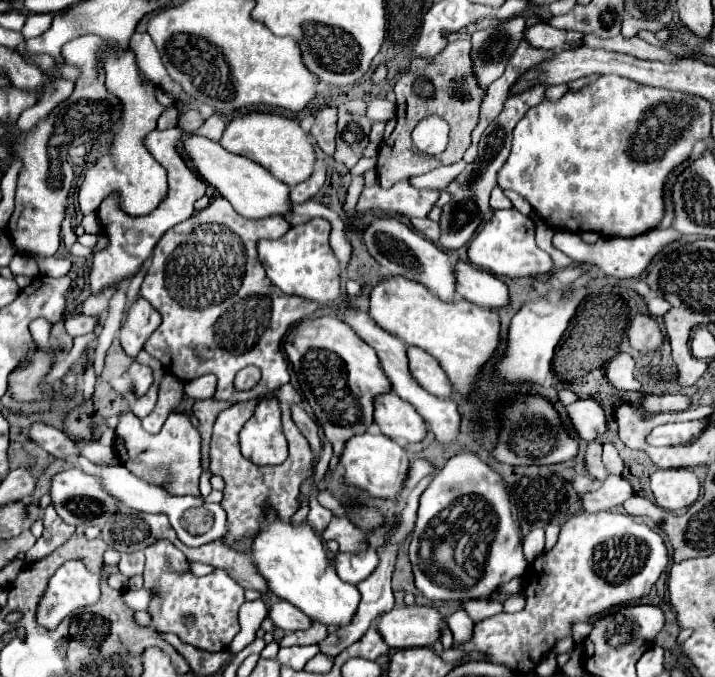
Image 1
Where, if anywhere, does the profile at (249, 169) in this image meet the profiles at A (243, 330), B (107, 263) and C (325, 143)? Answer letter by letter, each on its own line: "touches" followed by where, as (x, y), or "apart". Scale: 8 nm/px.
A: touches (241, 214)
B: touches (190, 165)
C: apart

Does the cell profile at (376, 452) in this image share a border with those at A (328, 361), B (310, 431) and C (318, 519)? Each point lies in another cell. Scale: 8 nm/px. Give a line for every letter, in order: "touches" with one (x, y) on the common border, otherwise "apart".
A: touches (350, 437)
B: apart
C: apart

